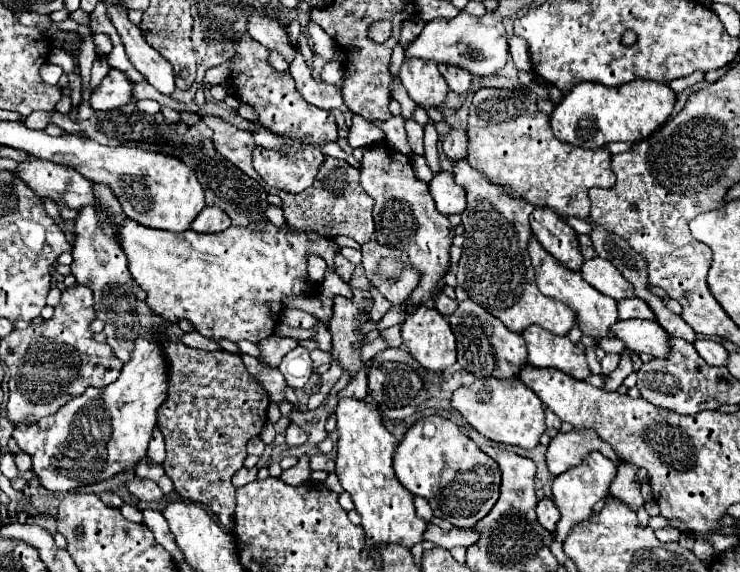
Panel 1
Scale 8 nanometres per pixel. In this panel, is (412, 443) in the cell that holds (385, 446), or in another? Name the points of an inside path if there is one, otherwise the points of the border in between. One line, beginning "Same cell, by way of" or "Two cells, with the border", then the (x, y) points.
Two cells, with the border (400, 442), (393, 459), (395, 475), (401, 482), (401, 485), (414, 496)

